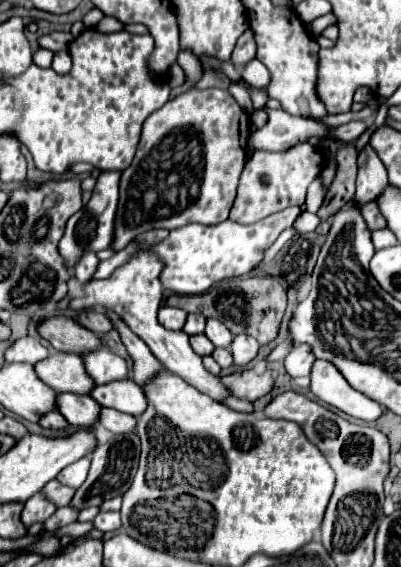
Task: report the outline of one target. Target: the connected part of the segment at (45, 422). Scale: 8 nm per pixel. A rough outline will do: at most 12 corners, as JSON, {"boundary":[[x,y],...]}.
{"boundary":[[49,411],[39,419],[45,429],[67,427],[59,411]]}

